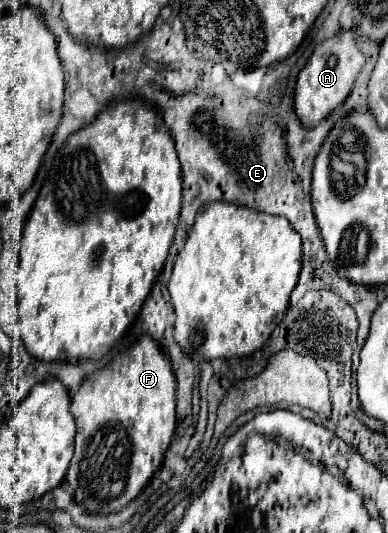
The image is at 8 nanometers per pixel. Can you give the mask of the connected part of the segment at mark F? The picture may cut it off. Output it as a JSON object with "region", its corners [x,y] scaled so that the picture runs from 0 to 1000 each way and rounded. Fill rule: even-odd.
{"region":[[[363,630],[332,657],[307,660],[271,690],[214,713],[198,739],[183,747],[183,777],[193,780],[198,818],[193,848],[173,882],[173,904],[198,946],[240,964],[281,964],[327,949],[369,912],[415,878],[425,844],[456,799],[451,780],[451,698],[430,664],[389,630]]]}

